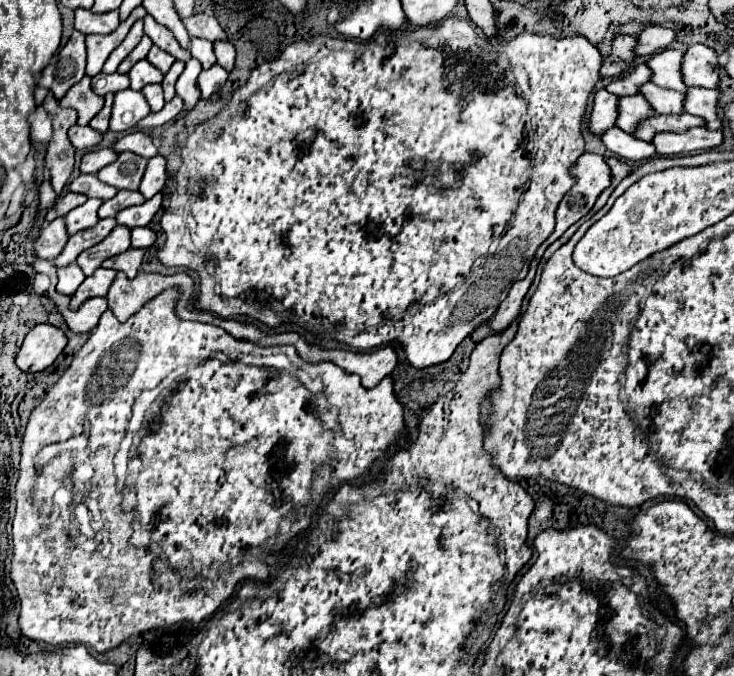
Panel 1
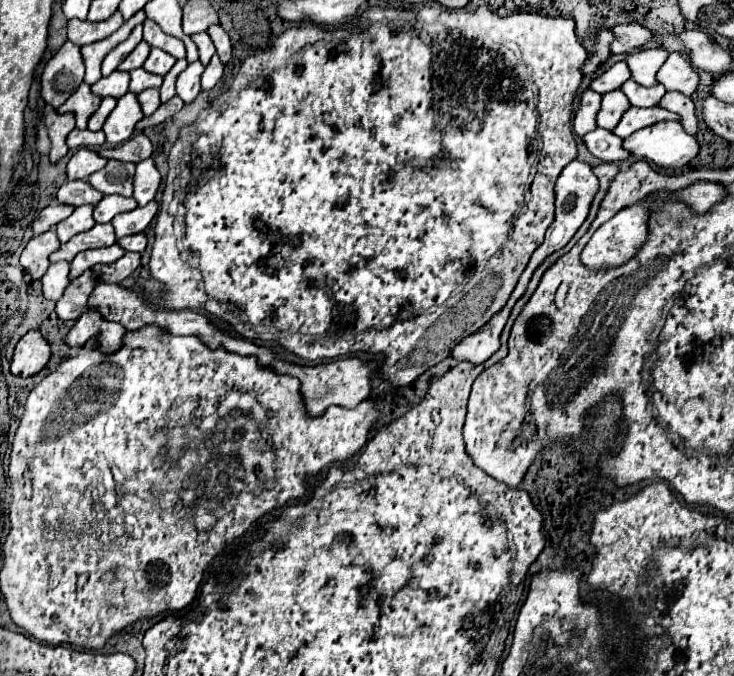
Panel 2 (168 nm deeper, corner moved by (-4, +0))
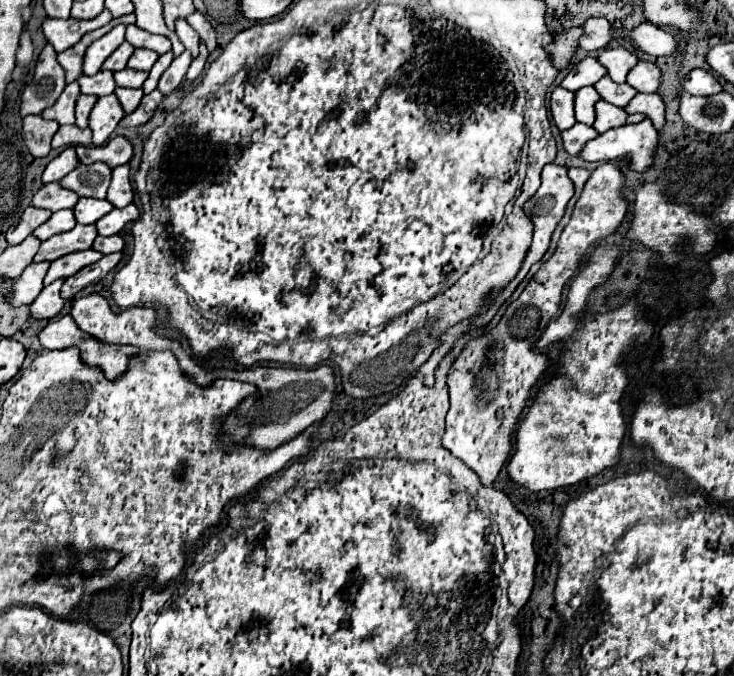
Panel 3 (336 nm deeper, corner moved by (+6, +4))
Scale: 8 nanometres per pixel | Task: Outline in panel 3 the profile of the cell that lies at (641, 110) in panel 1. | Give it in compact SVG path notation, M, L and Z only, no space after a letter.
M584 87L576 93L576 101L574 101L574 109L576 109L576 121L592 125L596 111L594 105L600 101L600 93L594 87Z

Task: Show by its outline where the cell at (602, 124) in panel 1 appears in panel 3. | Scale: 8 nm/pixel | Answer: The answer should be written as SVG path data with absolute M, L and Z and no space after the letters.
M556 87L556 89L552 91L550 111L552 111L554 123L556 123L556 127L558 127L560 131L566 131L568 127L572 127L572 125L576 123L574 113L572 113L574 99L576 99L576 93L572 93L572 91L568 91L568 89Z

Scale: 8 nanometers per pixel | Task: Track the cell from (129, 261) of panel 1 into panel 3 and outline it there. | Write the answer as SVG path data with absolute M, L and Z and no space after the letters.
M112 253L112 255L104 255L98 263L94 263L94 267L102 269L102 275L106 275L110 269L114 269L118 265L118 261L122 259L122 253Z

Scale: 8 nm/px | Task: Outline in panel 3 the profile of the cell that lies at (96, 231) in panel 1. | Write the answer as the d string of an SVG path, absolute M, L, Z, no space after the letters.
M76 225L72 231L66 231L56 237L50 237L48 241L42 241L34 261L54 261L62 255L90 249L96 237L98 237L96 225Z

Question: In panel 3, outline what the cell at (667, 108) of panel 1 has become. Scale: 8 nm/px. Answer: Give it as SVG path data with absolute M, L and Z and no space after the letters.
M602 77L594 85L594 89L600 93L600 97L604 101L608 101L608 103L612 103L616 107L626 107L634 99L634 95L638 93L632 85L628 85L628 83L614 83L608 77Z

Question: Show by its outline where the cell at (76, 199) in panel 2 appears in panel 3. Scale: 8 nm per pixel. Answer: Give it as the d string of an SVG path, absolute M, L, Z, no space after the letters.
M46 183L40 187L40 191L34 195L32 205L50 209L50 211L60 211L60 209L72 209L72 205L78 203L78 195L70 189L64 189L58 183Z

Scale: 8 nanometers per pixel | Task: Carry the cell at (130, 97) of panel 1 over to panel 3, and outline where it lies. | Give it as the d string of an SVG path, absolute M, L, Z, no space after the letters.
M114 93L108 97L100 97L98 105L94 105L90 113L90 129L94 133L92 143L94 145L106 143L122 117L124 117L124 109Z

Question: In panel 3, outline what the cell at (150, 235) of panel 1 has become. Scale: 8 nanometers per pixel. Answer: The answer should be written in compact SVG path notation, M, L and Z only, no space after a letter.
M110 235L110 237L96 237L92 249L98 249L100 253L108 255L108 253L116 253L116 251L122 251L124 249L124 239L120 235Z

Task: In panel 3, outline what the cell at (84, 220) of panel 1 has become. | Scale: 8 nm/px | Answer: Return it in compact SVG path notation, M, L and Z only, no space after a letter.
M60 209L56 213L52 213L52 217L40 225L34 235L40 239L40 241L46 241L50 239L52 235L58 235L58 233L64 233L64 231L70 231L74 229L76 225L76 219L74 219L74 211L72 209Z

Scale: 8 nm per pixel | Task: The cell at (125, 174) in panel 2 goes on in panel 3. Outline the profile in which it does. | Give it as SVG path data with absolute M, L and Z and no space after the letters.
M104 163L78 165L72 173L68 173L60 185L66 189L74 189L80 197L96 197L106 199L108 185L112 179L112 169Z

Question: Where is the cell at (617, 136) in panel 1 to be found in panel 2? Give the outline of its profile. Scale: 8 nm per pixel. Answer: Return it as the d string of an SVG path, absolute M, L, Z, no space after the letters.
M594 129L582 137L584 145L588 151L598 157L604 163L614 163L614 161L624 161L630 157L630 153L622 147L622 139L616 137L612 131L606 129Z

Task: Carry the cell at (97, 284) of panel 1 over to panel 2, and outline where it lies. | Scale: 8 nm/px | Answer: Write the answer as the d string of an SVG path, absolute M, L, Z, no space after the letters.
M90 271L72 279L70 287L66 287L66 293L56 301L58 319L62 319L62 321L78 319L82 315L82 311L86 309L88 297L94 287L96 287L96 279L92 277Z

